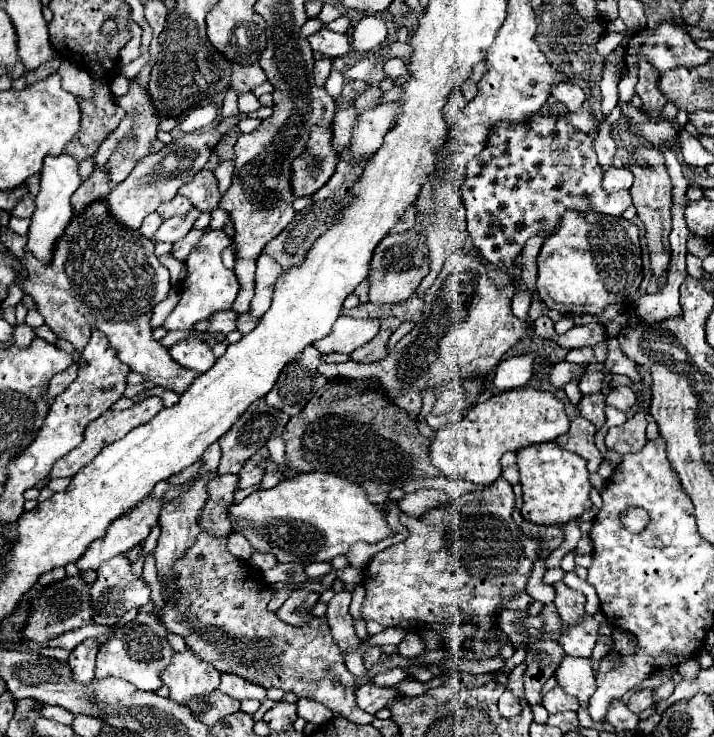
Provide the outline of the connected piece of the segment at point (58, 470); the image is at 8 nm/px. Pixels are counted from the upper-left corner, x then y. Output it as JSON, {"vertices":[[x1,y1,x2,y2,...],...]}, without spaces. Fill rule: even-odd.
{"vertices":[[152,396,152,398,146,398,144,402,134,404,132,408,122,410,122,412,118,412,118,410,106,410,100,418,96,418,94,422,90,422,90,424,86,426,84,440,82,440,74,450,70,450,66,456,62,456,62,458,58,458,58,460,54,462,50,476,52,476,52,478,60,478,60,476,74,476,82,466,86,466,86,462,90,462,90,460,96,456,96,452,98,452,98,450,102,450,104,446,108,446,108,444,112,444,112,442,116,442,116,440,124,438,124,436,126,436,130,430,134,430,136,426,146,424,146,422,148,422,148,420,152,420,152,418,154,418,162,408,164,408,164,406,162,406,162,400,160,400,160,398,156,398,156,396]]}

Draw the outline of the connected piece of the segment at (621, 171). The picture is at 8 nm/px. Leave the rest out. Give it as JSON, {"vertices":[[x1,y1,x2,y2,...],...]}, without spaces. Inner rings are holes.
{"vertices":[[610,168,604,172,604,178,602,178,602,188,606,192,618,192,618,190,630,190,632,186,632,176,630,176,630,170,628,168]]}

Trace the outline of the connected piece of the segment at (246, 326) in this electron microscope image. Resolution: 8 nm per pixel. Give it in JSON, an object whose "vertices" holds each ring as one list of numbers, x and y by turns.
{"vertices":[[240,314,238,316,238,332,242,332,242,334,248,334,252,328,256,328,258,326,258,322,260,322,260,318,256,318,256,316,252,316,252,314]]}

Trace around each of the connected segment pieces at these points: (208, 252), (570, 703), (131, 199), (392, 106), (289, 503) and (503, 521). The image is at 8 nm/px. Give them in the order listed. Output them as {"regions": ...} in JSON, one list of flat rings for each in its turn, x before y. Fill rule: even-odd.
{"regions":[[[208,230,202,240,192,248,190,256,186,258,188,276,182,282,182,294,178,306,172,310,172,314,166,318,164,328,166,330,194,330,194,324,210,318,214,312,230,310,232,302,238,294,238,280,230,268,226,268,220,260,220,252,230,244,230,238,222,230]],[[560,686,552,688,550,692,546,692,544,696,544,708,550,712,550,714,556,714,556,712,564,712,564,710,578,710,580,704,576,700,576,696,570,696,566,694]],[[240,114,222,118,222,122,218,126,214,126,212,130,208,130,204,134,198,134,198,132,184,134,182,138,174,140,170,146,164,146,160,152,146,156,146,160,140,160,138,166,128,174,128,178,122,184,118,184,116,188,112,188,112,192,106,196,110,200,110,212,114,212,114,216,118,216,118,220,122,220,122,224,126,224,128,228,138,230,144,216,154,212,162,202,172,200,176,196,178,188,182,184,186,184,188,180,192,180,194,174,204,168,216,142,220,142,220,138,230,128,234,128,238,122,240,122]],[[386,102,358,116,358,122,354,126,354,136,350,142,354,160,374,154,380,148,386,132,394,128,400,112,402,112,402,104]],[[310,472,280,480,270,490,258,490,246,496,240,504,228,508,232,516,246,520,246,538,258,552,272,552,278,562,310,564,316,560,332,560,348,554,356,542,376,544,392,536,386,522,386,510,374,506,364,488,334,474]],[[500,476,494,484,464,494,444,506,430,508,418,518,400,514,400,522,408,526,410,536,370,560,362,580,366,588,366,600,362,604,364,618,376,620,382,626,396,626,400,620,418,620,448,640,452,650,458,654,460,650,470,650,476,660,498,656,502,642,490,642,490,630,496,624,496,610,504,598,510,598,514,592,522,592,526,588,534,562,538,560,544,544,542,538,526,536,524,530,518,528,512,520,512,510,512,486]]]}

